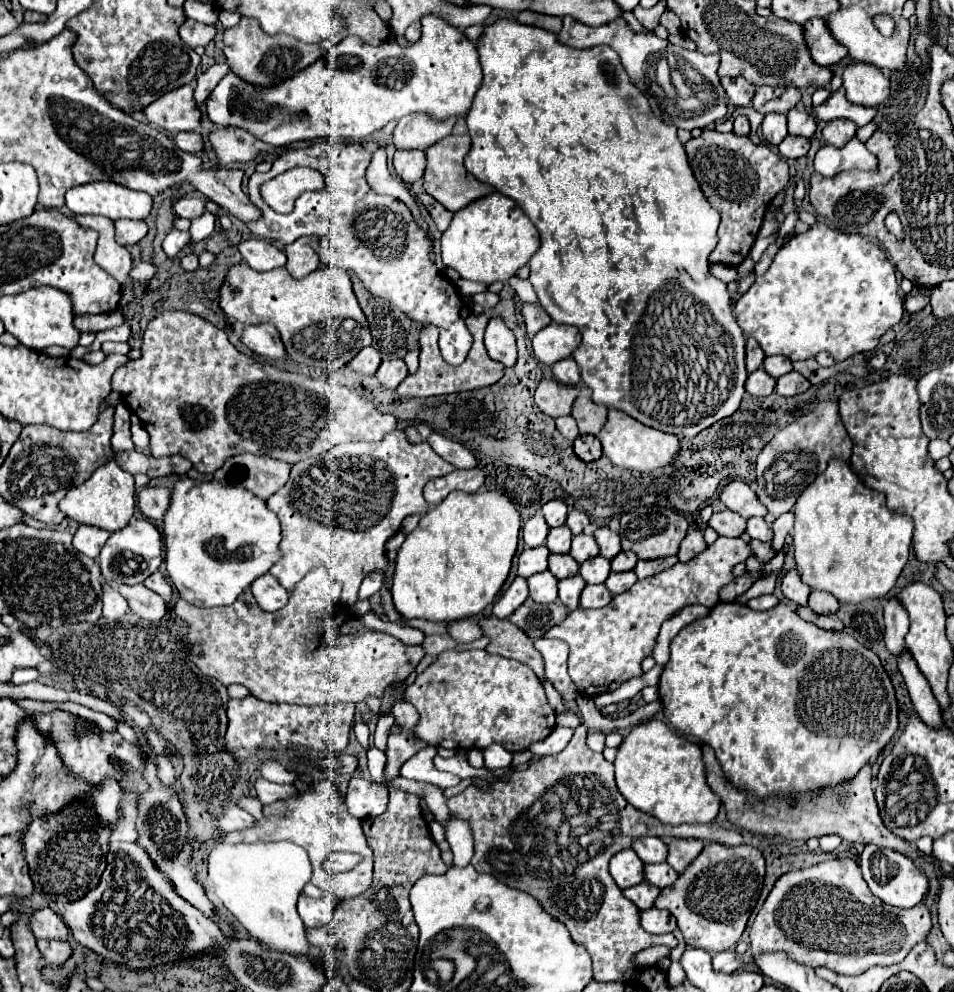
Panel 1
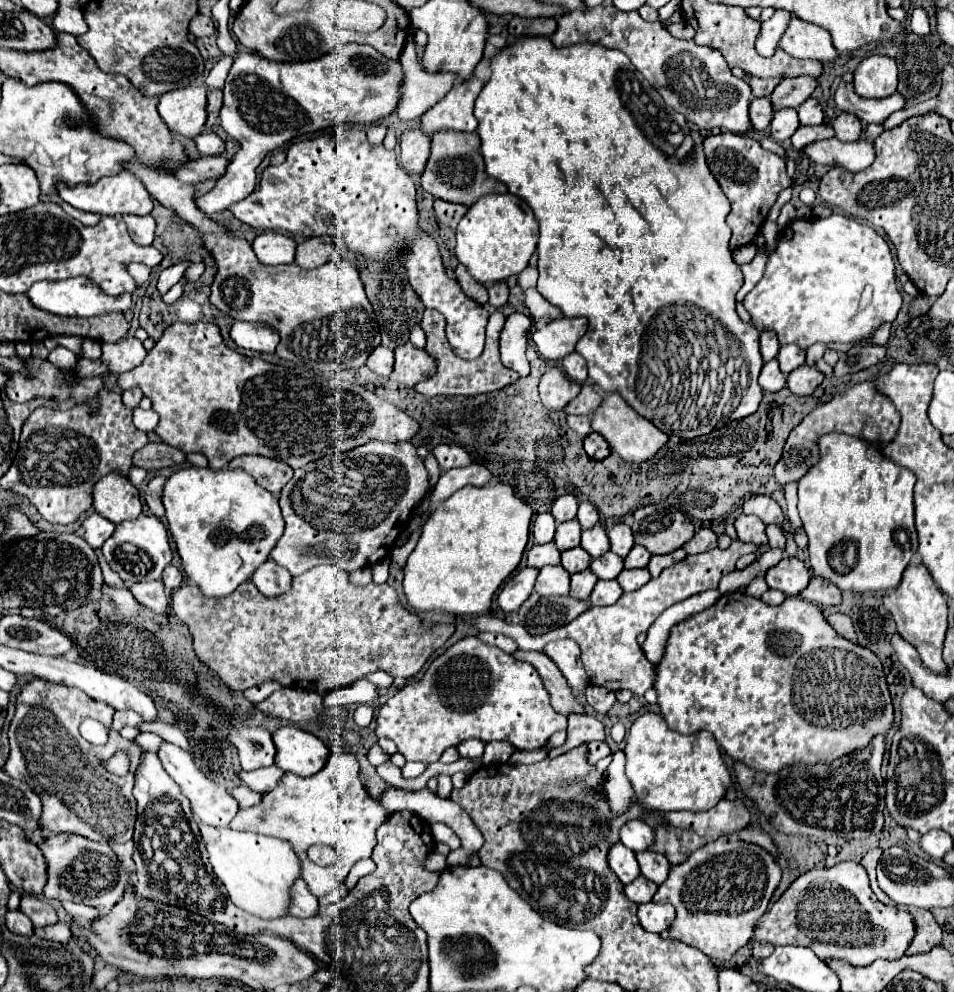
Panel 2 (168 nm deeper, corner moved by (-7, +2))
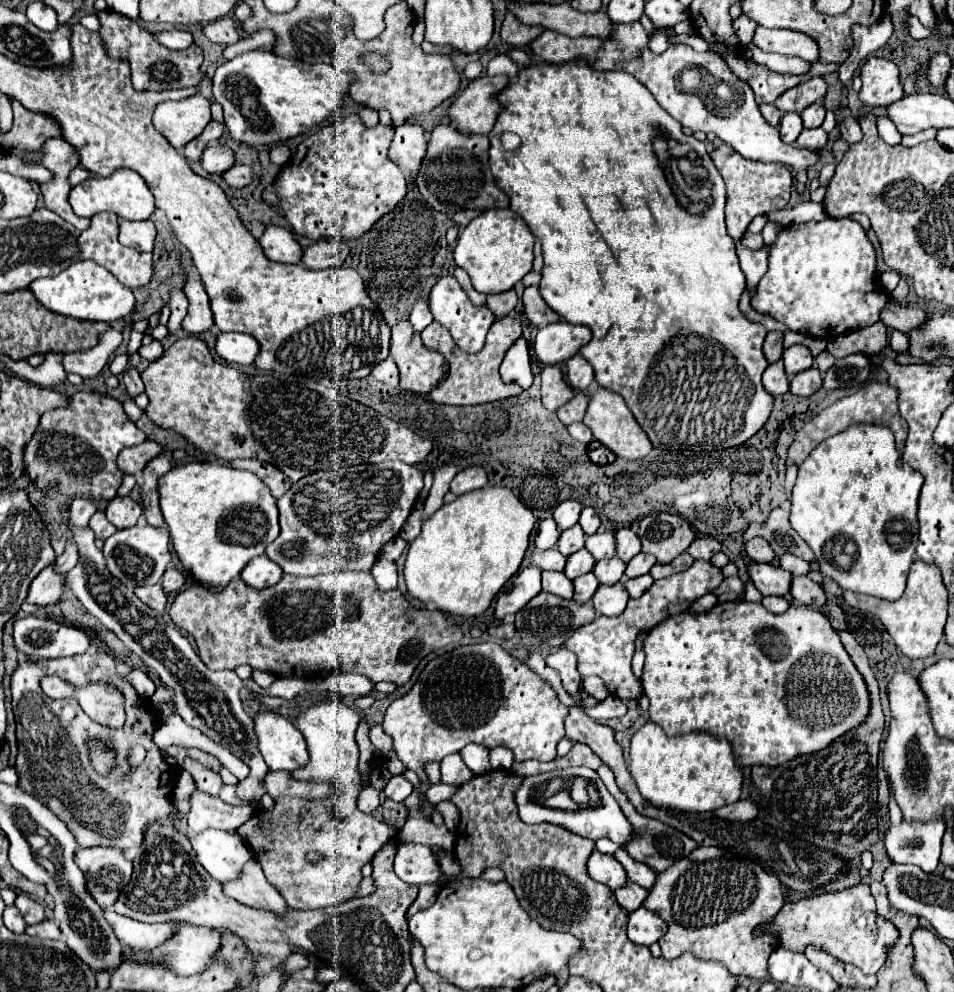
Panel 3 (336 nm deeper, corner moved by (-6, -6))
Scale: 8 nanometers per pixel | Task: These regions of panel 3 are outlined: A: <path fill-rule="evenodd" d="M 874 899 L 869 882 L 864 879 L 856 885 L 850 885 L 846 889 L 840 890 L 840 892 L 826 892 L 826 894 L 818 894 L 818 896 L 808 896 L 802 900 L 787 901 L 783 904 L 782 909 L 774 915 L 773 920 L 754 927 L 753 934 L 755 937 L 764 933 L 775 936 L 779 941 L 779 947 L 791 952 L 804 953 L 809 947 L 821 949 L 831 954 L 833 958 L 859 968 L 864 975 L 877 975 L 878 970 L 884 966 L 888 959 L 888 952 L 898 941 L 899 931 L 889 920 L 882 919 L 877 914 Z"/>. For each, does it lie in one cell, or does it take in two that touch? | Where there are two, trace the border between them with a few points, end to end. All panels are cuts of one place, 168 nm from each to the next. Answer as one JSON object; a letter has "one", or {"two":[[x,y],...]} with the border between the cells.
{"A":"one"}

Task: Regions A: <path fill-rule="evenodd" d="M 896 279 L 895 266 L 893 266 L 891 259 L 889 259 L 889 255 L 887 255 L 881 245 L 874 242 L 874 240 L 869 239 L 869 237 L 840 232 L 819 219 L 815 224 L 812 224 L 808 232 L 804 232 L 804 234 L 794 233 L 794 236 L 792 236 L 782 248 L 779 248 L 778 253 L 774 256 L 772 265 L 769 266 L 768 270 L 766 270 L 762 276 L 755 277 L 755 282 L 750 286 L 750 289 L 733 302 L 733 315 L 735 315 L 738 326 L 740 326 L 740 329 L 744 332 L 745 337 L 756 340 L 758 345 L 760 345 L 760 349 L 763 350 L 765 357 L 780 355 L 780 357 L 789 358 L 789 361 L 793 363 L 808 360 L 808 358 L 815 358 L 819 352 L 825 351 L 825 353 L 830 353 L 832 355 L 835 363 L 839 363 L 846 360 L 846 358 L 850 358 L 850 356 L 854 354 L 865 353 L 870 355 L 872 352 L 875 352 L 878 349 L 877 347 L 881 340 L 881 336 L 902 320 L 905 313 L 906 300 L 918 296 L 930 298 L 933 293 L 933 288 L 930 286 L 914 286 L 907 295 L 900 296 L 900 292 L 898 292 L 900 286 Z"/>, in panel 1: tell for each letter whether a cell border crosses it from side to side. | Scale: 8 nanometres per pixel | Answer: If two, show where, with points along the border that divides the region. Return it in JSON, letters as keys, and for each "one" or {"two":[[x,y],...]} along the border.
{"A":"one"}

